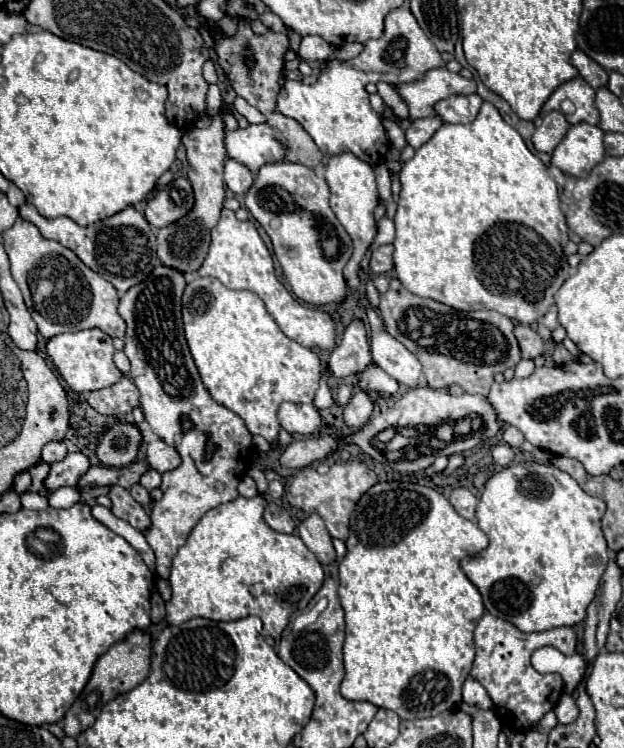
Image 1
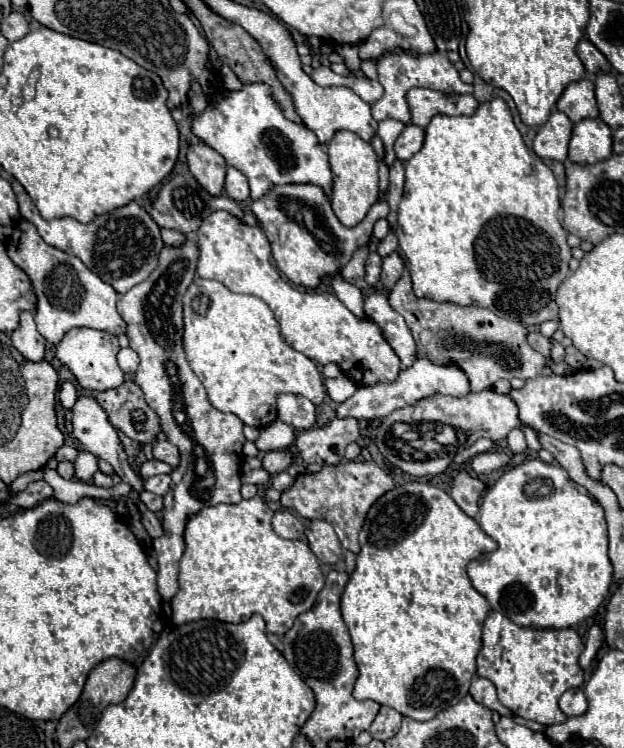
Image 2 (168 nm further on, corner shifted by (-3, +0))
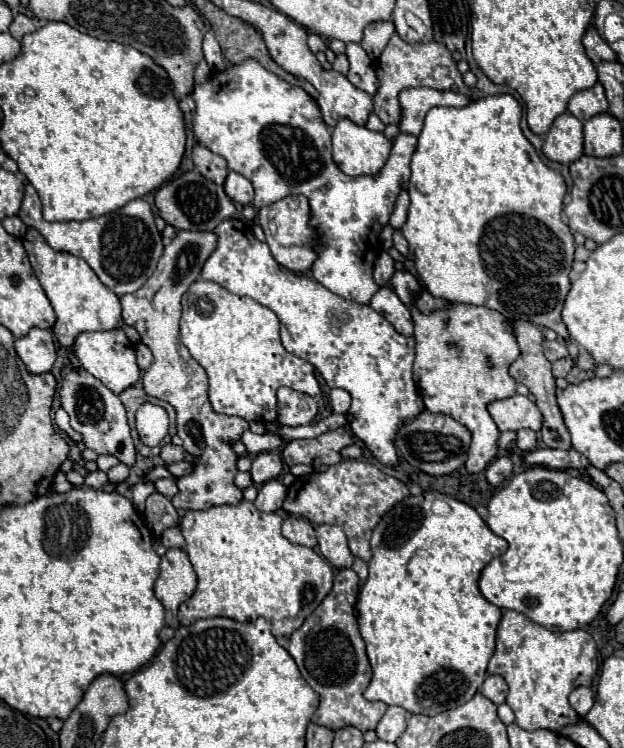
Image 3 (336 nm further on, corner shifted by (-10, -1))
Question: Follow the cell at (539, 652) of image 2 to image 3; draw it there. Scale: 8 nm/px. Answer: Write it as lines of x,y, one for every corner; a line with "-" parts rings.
504,610
488,674
500,674
506,680
510,688
506,704
514,710
520,728
560,732
566,724
576,724
580,716
568,704
568,696
578,686
590,686
596,670
596,642
588,632
552,632
520,612

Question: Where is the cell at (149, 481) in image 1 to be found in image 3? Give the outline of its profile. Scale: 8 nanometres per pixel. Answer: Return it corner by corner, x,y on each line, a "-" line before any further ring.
166,478
156,480
156,490
158,490
160,494
164,494
166,498
172,498
172,496
178,492
178,488
176,488
176,480
166,480

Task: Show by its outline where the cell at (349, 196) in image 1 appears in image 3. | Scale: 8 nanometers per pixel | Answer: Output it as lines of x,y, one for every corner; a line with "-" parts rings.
342,118
332,132
332,156
338,168
348,176
378,174
390,154
392,142
384,132
372,132

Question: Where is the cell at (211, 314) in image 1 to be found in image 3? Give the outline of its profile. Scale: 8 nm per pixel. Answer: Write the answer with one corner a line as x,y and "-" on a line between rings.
196,280
188,292
182,296
182,320
180,320
180,340
190,350
192,358
208,374
208,396
214,412
240,416
248,422
256,420
262,424
276,422
276,390
280,386
290,386
298,392
316,396
320,394
320,384
314,374
314,366
294,354
288,354
280,342
278,316
266,306
254,302
248,296
236,296
222,286
206,280

